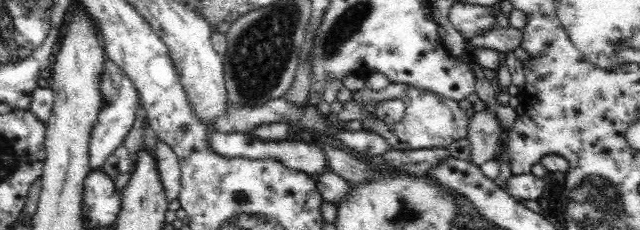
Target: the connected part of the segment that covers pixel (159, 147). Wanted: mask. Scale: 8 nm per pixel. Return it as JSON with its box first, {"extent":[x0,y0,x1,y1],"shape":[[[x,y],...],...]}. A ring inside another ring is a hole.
{"extent":[154,138,181,200],"shape":[[[159,138],[155,140],[154,158],[157,160],[157,167],[167,200],[175,200],[175,198],[178,198],[181,190],[179,159],[177,159],[176,153],[172,150],[171,146]]]}

